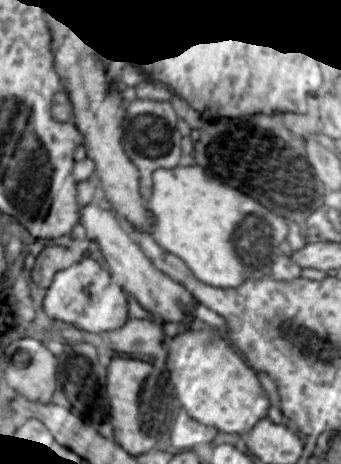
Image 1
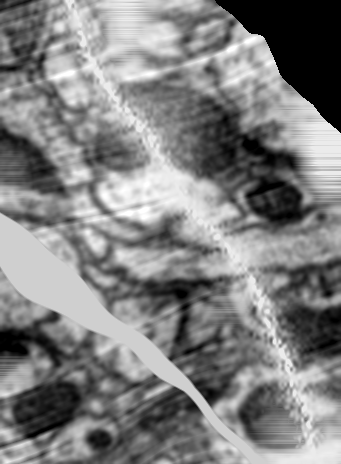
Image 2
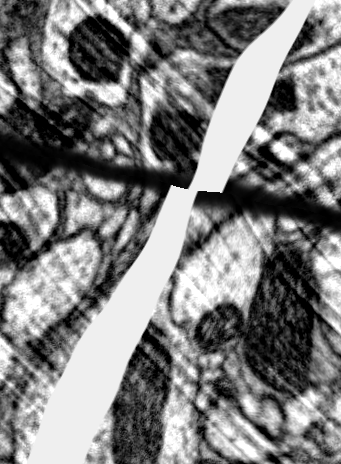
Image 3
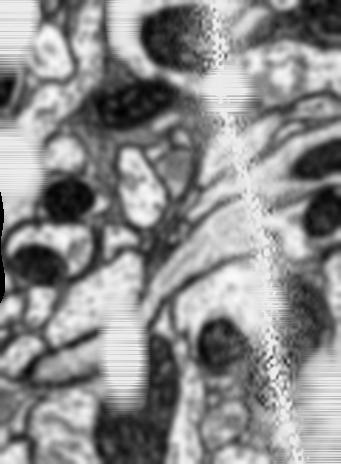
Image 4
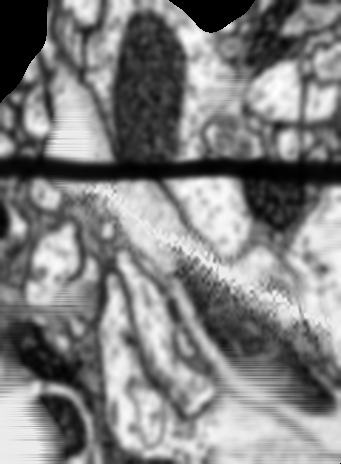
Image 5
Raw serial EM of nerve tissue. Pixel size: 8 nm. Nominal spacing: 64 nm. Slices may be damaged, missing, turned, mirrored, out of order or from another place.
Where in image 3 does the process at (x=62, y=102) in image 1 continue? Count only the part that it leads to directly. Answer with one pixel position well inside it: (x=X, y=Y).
(x=285, y=149)

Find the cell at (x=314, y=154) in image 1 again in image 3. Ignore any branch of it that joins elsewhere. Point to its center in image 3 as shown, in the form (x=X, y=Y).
(x=311, y=409)

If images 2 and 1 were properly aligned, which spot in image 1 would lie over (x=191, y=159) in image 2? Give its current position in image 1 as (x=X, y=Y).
(x=230, y=178)

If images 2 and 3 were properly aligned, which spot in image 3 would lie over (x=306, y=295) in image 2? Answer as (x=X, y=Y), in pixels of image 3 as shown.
(x=262, y=163)

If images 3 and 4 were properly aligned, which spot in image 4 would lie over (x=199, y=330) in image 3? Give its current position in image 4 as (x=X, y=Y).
(x=201, y=343)

